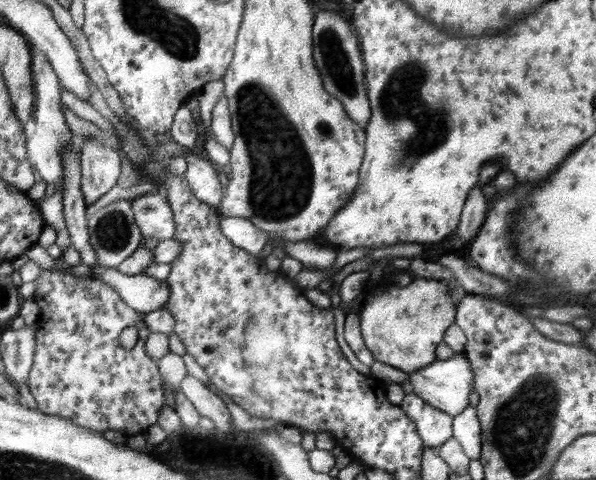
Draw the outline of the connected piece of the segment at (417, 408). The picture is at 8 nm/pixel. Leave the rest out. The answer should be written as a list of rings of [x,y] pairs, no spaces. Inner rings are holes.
[[[407,392],[403,402],[398,405],[414,422],[424,441],[425,446],[436,448],[453,438],[452,421],[454,417],[443,411],[438,411],[417,397],[417,394]]]

